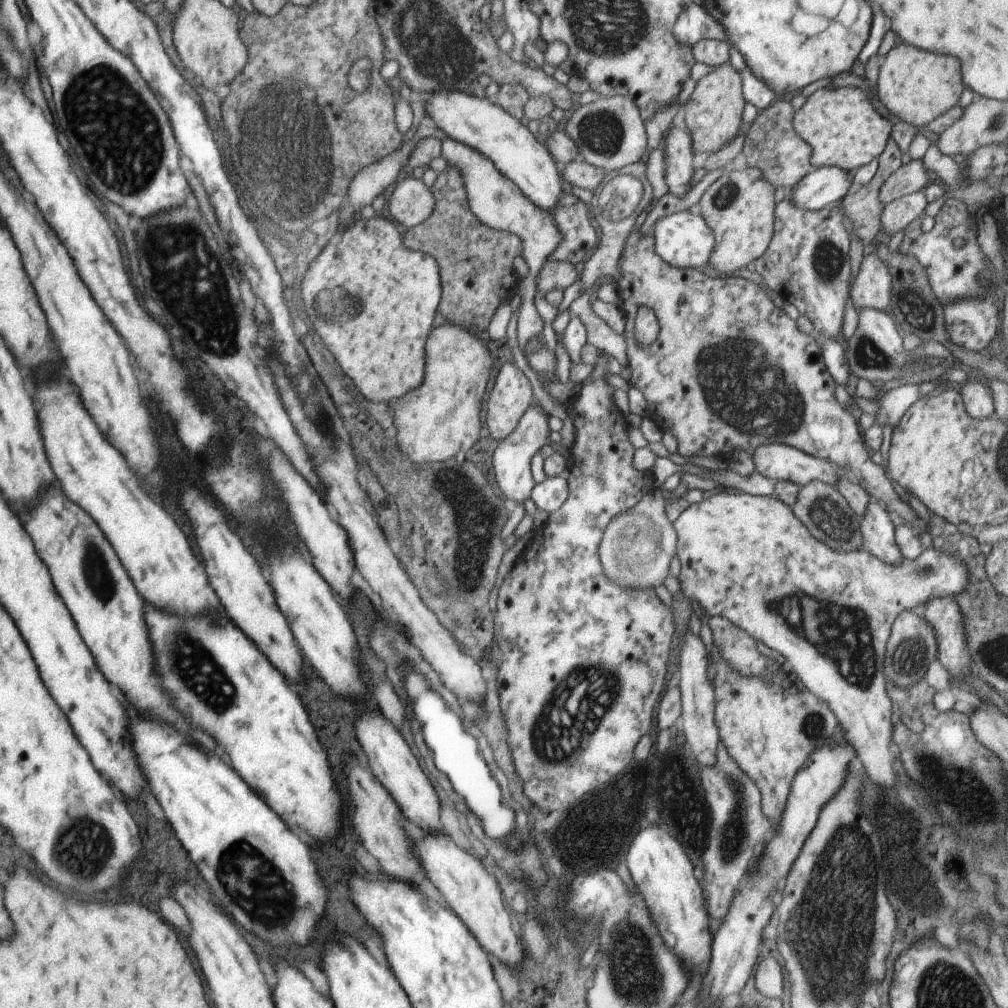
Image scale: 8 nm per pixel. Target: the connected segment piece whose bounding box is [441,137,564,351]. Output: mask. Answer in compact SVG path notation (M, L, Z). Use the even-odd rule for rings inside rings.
M444 138L441 144L441 156L450 166L456 166L460 170L460 174L464 174L467 180L468 198L471 202L471 208L476 214L476 218L480 218L480 222L485 222L488 226L492 226L494 230L505 230L510 234L515 234L523 242L523 254L521 255L526 264L528 264L528 274L521 279L518 297L521 297L520 314L518 314L517 334L518 346L524 351L528 346L528 340L534 336L540 336L544 329L542 317L536 311L534 306L534 296L536 296L536 278L538 272L543 268L551 254L559 249L563 244L564 236L560 231L558 224L555 222L554 216L548 210L540 210L540 206L536 206L516 186L512 179L507 175L500 174L498 167L492 159L486 158L480 154L479 150L474 150L471 146L456 139Z

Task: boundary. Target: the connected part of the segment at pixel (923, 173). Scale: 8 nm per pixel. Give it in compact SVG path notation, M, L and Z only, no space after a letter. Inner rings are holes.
M923 159L910 160L884 182L880 189L880 200L886 205L893 200L913 192L924 190L932 181L932 176L924 168Z

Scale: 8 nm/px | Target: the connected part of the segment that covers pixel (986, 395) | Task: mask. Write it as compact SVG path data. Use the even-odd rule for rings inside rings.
M968 379L966 383L958 386L958 390L972 418L984 420L995 414L993 394L988 385Z

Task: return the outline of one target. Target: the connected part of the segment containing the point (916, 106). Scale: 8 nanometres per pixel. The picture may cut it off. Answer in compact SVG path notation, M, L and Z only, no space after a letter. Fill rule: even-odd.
M895 44L880 61L877 87L879 100L887 110L900 120L921 128L958 104L964 92L958 58L932 54L910 44Z

